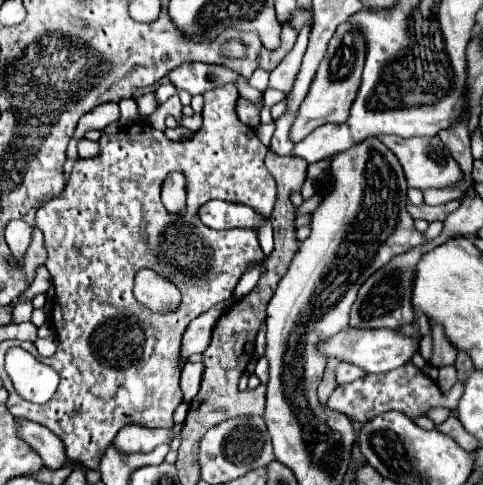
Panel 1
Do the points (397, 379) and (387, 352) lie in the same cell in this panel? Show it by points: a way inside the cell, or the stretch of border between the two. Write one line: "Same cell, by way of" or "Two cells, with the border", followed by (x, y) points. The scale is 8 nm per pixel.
Two cells, with the border (366, 374), (378, 375), (388, 373), (392, 370), (395, 370), (396, 368), (400, 368), (400, 366), (405, 366), (408, 362), (411, 362)

